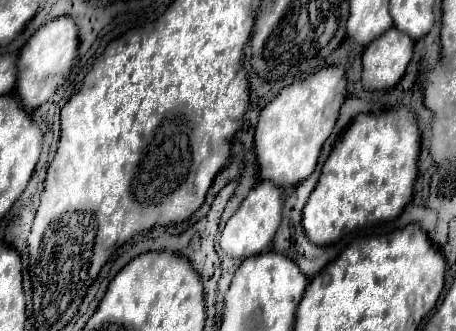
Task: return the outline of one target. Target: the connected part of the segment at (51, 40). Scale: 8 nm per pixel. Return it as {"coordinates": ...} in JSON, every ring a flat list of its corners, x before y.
{"coordinates":[[60,16,56,20,46,22,38,28,36,34,22,46,18,56,18,80,16,80,16,94,26,110,36,110,44,104,66,80,72,70,72,62,78,54,78,28,72,18]]}

